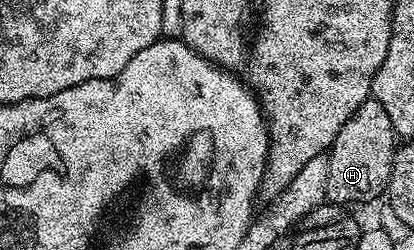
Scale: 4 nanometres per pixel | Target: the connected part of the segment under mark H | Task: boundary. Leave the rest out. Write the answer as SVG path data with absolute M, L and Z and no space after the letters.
M369 98L341 126L341 134L331 143L326 153L329 162L329 178L327 179L327 200L332 204L363 204L366 200L375 200L387 191L387 183L391 180L391 167L395 161L397 137L393 130L393 122L389 122L389 114L385 114L385 106L374 98Z

